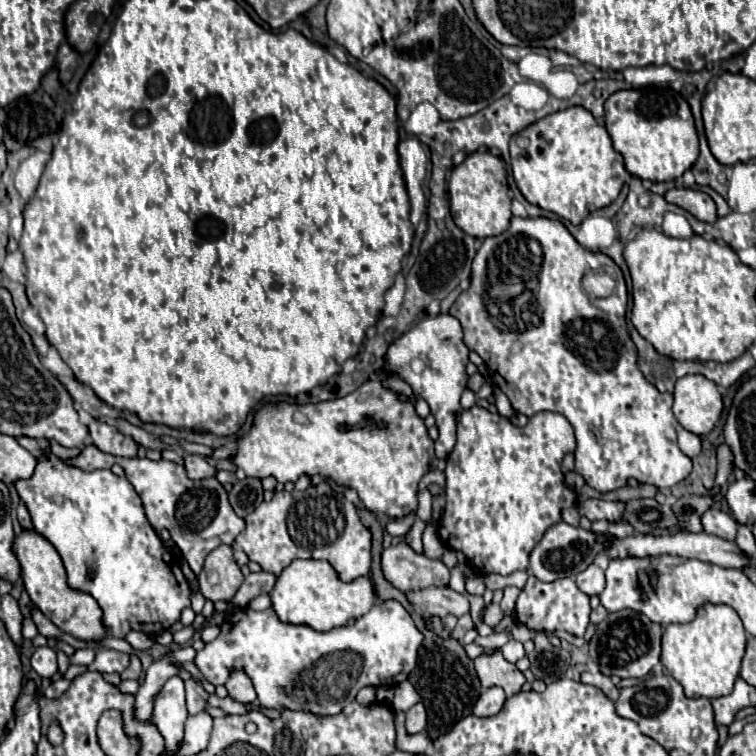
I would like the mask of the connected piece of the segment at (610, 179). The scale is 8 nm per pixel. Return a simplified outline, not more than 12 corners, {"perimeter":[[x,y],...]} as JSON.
{"perimeter":[[582,106],[510,142],[524,198],[572,224],[612,204],[622,156]]}

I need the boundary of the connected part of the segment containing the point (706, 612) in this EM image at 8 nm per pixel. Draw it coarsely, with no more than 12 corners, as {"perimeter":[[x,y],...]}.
{"perimeter":[[726,604],[668,624],[660,662],[688,698],[730,694],[746,632]]}

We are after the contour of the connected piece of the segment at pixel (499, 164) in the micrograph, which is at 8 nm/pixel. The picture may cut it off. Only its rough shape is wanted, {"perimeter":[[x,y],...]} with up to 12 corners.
{"perimeter":[[468,154],[448,180],[454,222],[474,238],[512,218],[504,162]]}

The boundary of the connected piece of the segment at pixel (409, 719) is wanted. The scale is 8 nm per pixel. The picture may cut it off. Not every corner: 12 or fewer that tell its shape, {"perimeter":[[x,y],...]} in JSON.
{"perimeter":[[418,702],[406,712],[408,734],[426,728],[426,708]]}

